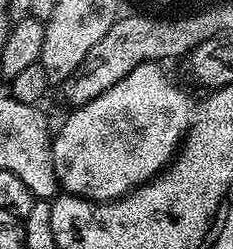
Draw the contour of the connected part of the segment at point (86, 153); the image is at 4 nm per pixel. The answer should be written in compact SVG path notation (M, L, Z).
M157 62L148 64L140 64L127 74L127 78L123 78L111 86L111 90L107 90L103 94L99 94L99 98L95 98L91 102L74 107L73 112L61 124L61 129L55 132L53 139L54 152L54 170L57 175L57 183L70 196L82 196L84 200L92 200L94 202L108 202L111 200L120 200L122 196L128 196L135 188L141 187L143 184L149 183L154 176L161 175L170 164L173 163L183 141L186 132L189 130L190 124L193 123L193 113L195 111L195 100L192 100L167 73L164 72L162 65Z

